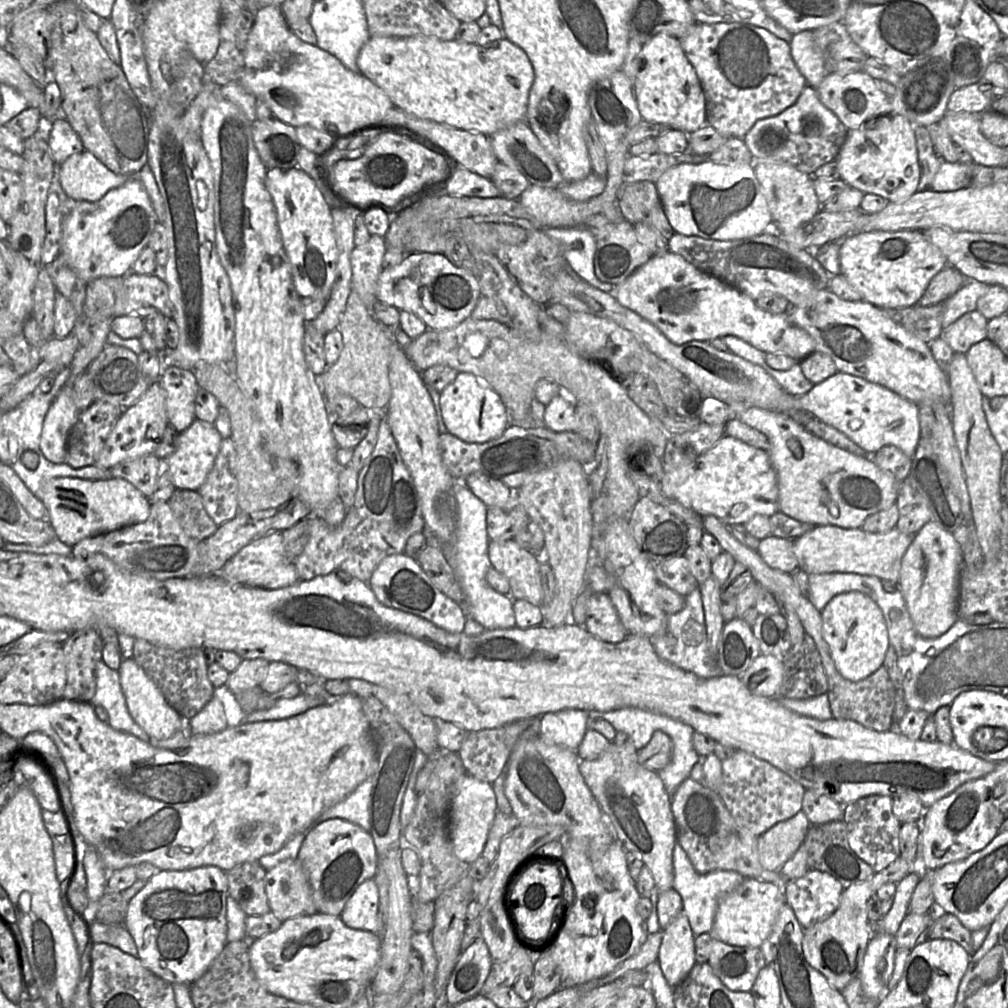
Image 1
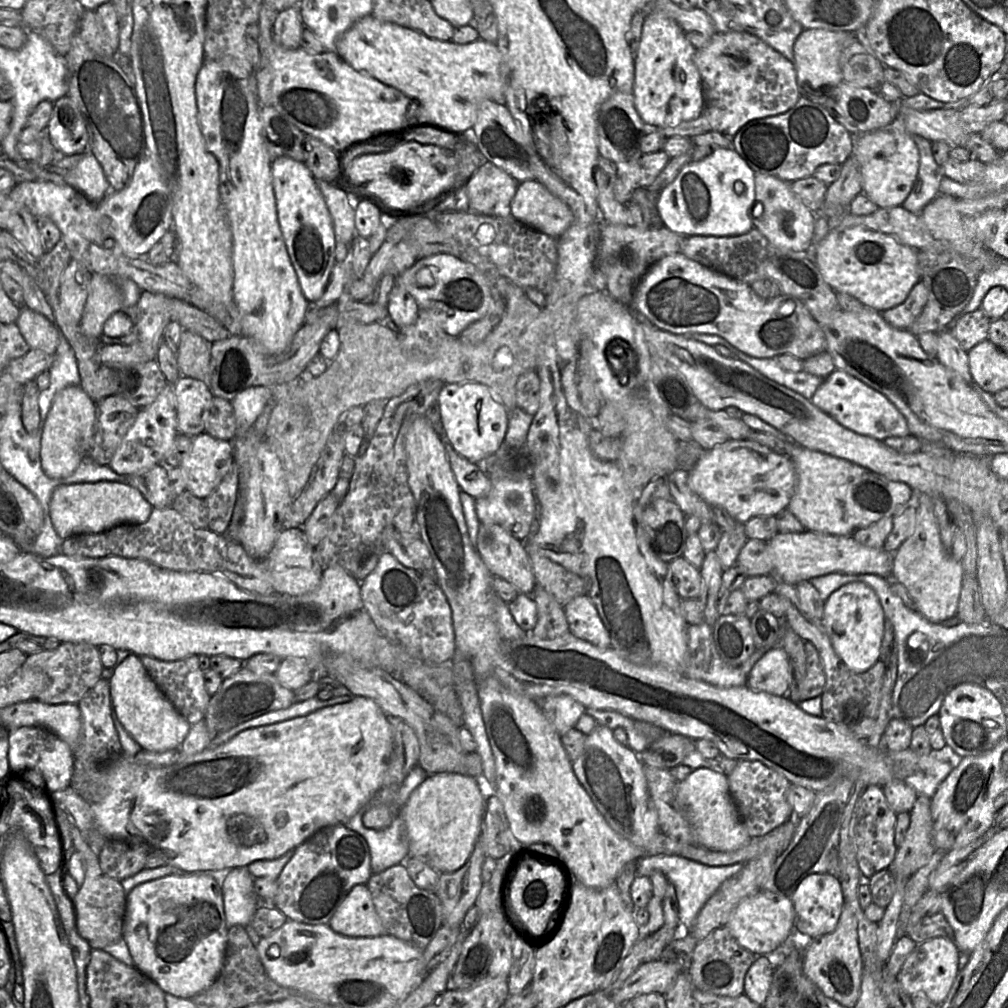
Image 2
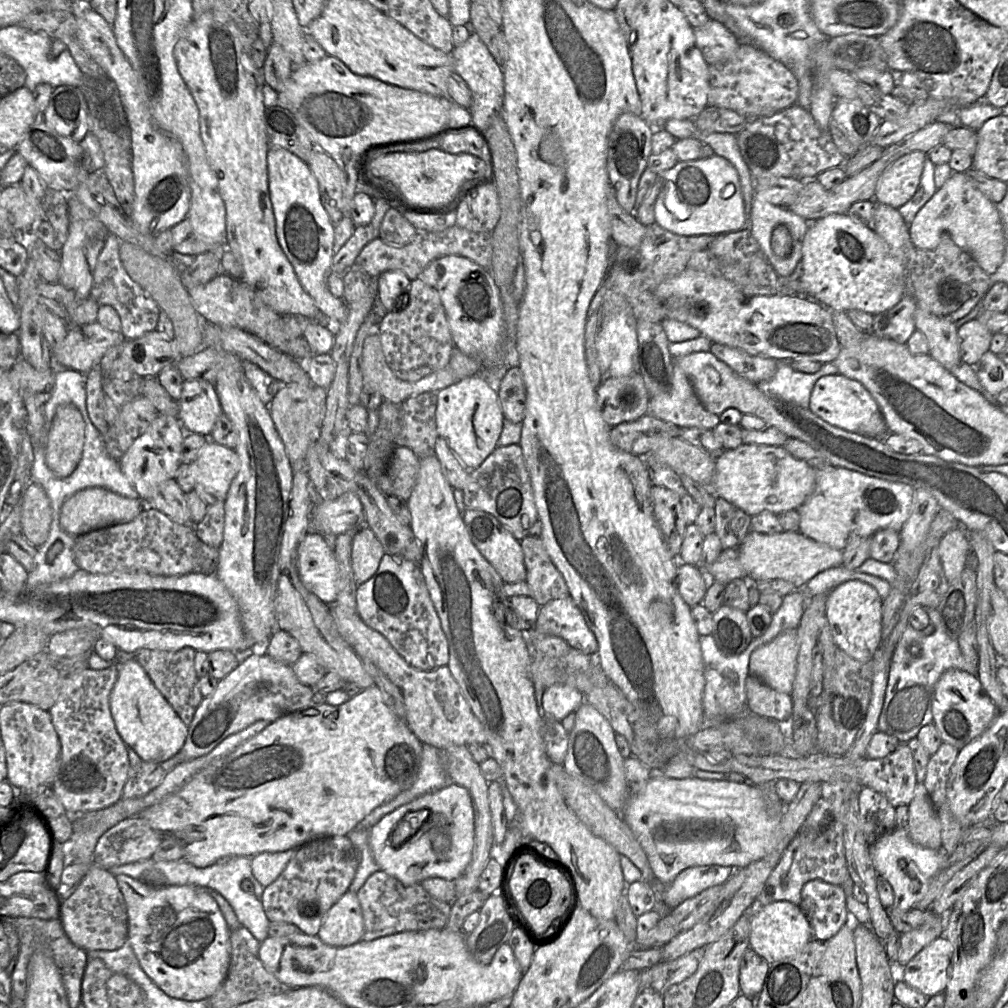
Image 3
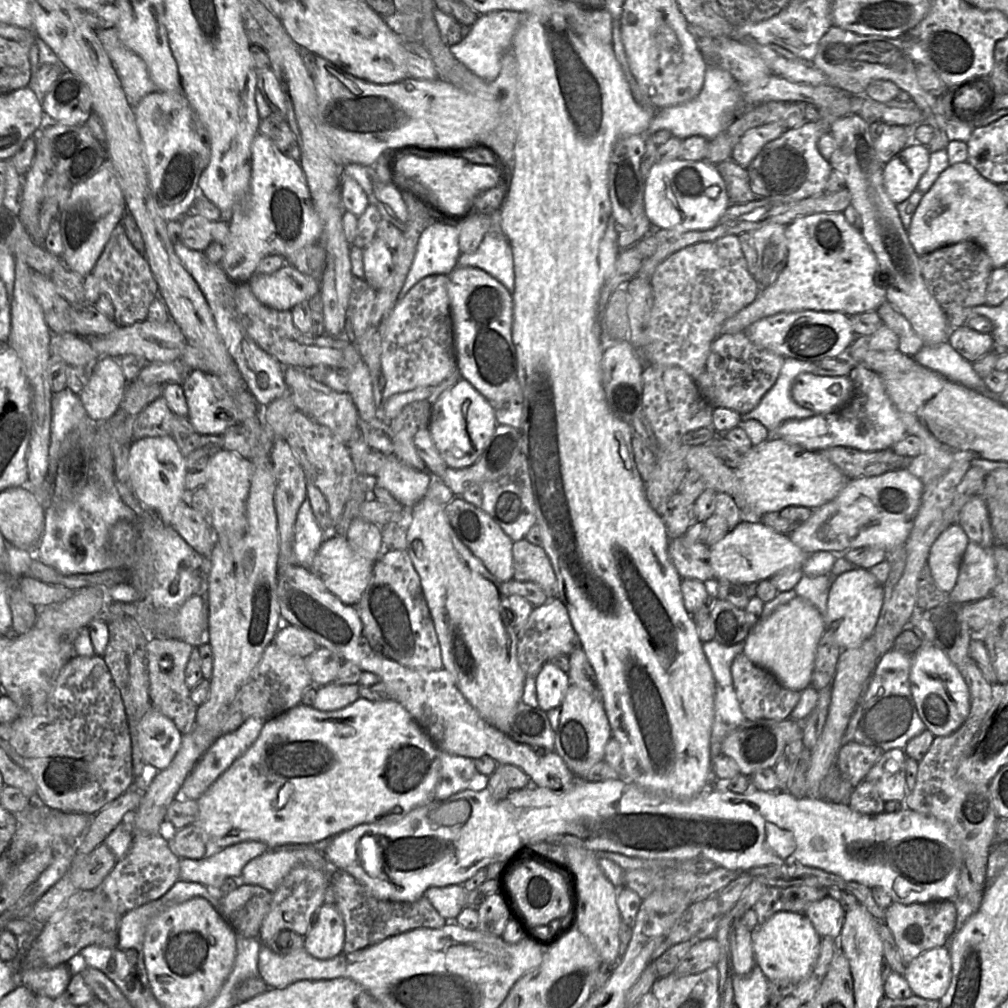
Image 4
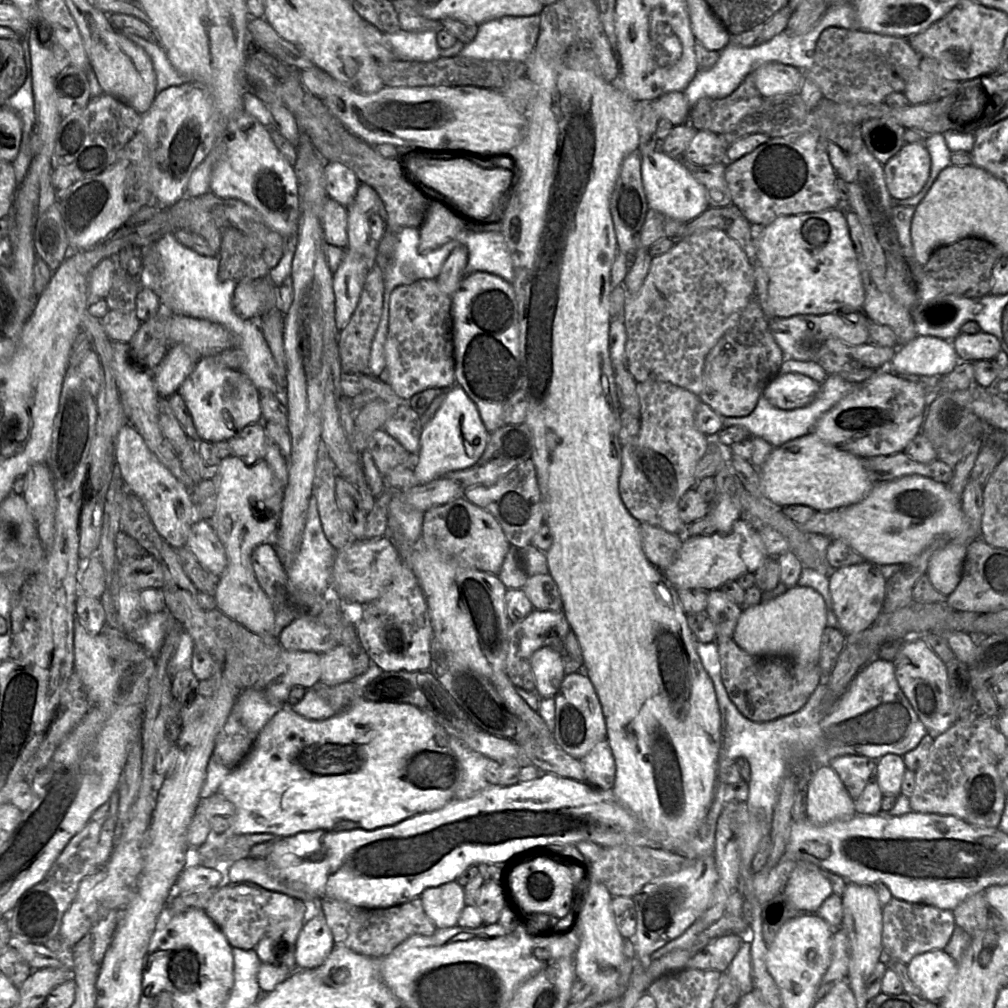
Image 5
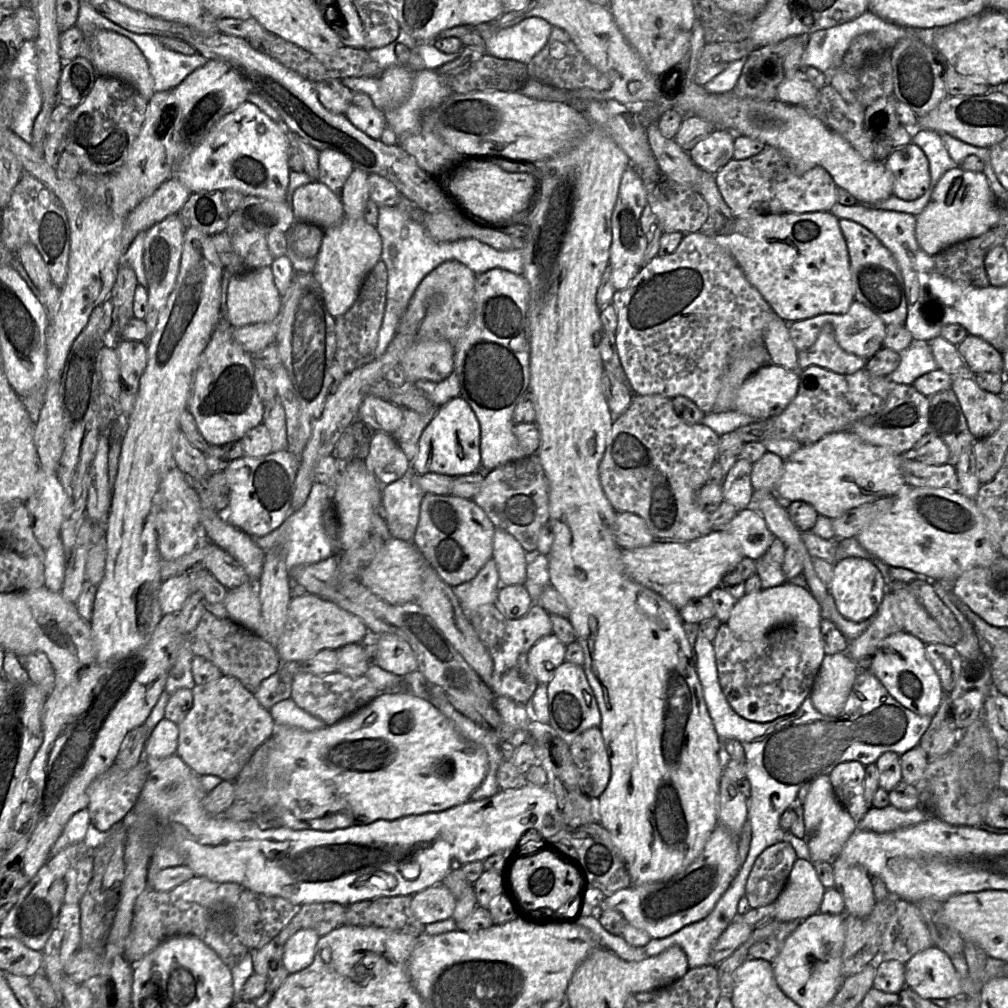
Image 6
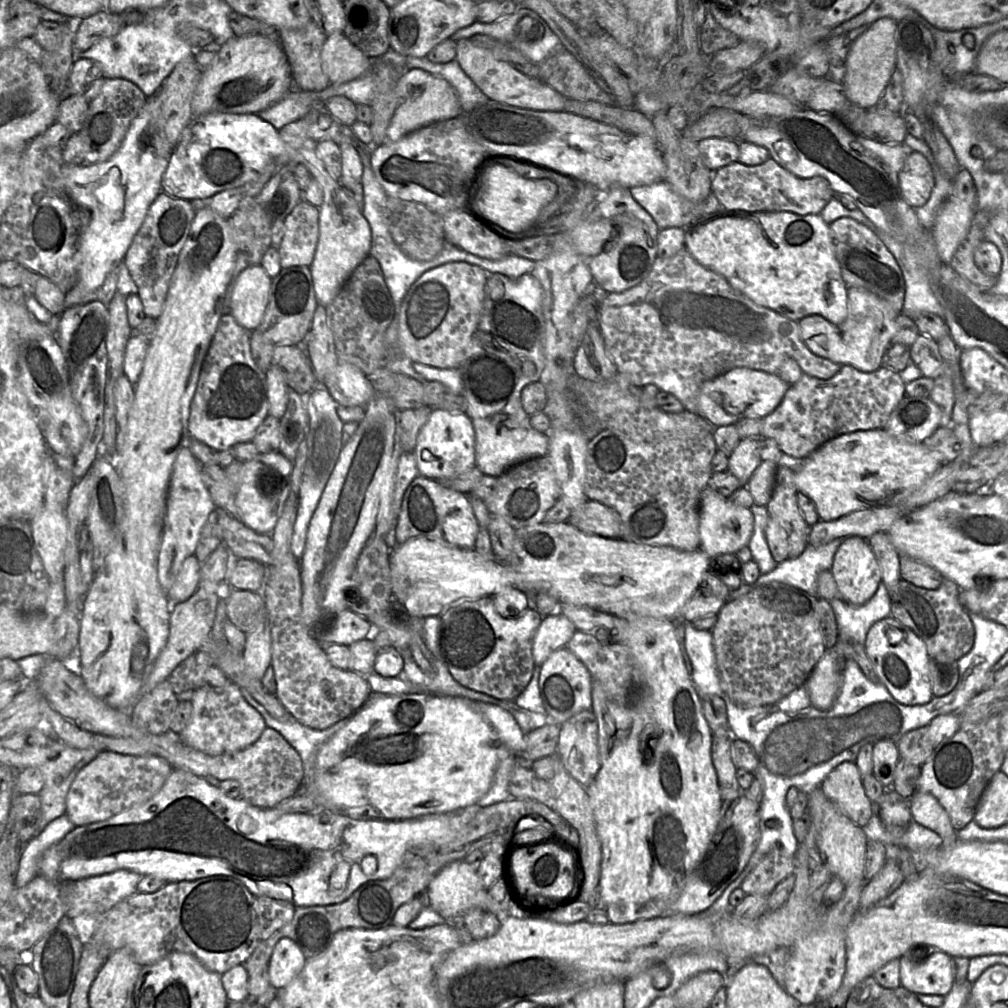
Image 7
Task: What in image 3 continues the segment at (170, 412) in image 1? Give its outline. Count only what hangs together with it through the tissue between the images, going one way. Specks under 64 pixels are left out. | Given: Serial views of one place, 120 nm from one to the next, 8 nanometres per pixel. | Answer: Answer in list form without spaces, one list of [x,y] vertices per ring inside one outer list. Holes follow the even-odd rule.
[[[202,378],[183,380],[178,401],[180,422],[186,433],[209,437],[223,413],[214,385]]]

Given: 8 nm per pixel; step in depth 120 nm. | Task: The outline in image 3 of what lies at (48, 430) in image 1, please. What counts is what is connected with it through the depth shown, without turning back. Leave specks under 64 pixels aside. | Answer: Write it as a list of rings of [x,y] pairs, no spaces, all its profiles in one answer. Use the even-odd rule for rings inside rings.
[[[73,404],[60,405],[54,415],[48,434],[45,461],[58,478],[70,476],[82,456],[85,423]]]

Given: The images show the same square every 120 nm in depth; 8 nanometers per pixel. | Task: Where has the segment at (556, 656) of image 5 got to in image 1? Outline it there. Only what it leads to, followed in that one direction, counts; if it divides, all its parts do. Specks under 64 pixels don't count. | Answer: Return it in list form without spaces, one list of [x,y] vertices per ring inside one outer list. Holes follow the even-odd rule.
[[[565,708],[540,717],[540,736],[551,744],[576,752],[588,726],[588,712]]]

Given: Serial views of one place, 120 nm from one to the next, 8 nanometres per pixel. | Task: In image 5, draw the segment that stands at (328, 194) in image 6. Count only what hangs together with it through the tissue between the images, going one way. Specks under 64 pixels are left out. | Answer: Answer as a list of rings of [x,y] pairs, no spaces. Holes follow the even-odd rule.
[[[328,197],[323,207],[322,225],[327,243],[342,248],[348,247],[347,208],[331,197]]]

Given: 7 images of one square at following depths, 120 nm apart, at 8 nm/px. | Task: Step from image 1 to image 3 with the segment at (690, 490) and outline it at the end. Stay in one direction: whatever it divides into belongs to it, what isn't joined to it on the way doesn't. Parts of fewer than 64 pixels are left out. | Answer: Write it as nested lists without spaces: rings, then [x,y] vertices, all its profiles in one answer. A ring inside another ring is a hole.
[[[742,444],[735,449],[723,450],[714,457],[712,491],[751,517],[762,512],[779,515],[798,509],[815,486],[816,468],[794,457],[781,446]]]

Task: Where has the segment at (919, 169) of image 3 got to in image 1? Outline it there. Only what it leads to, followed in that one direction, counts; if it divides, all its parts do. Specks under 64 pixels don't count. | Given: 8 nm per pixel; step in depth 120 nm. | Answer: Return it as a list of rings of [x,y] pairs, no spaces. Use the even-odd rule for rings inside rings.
[[[888,114],[868,120],[854,130],[848,130],[836,158],[840,179],[847,185],[854,187],[865,194],[875,194],[888,200],[889,203],[901,203],[917,191],[919,183],[919,164],[914,135],[914,124],[899,114]]]

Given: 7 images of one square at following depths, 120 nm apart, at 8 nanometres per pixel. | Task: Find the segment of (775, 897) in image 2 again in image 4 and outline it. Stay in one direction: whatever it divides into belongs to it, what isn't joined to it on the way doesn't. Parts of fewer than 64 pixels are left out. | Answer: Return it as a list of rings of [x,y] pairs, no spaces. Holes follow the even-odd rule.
[[[779,911],[752,933],[756,963],[768,981],[798,983],[816,962],[822,937],[804,913]]]

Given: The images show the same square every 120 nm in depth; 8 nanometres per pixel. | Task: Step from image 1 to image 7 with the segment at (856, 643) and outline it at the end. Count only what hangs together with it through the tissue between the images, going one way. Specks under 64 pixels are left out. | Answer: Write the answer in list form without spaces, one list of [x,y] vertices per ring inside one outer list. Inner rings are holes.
[[[860,536],[844,538],[831,571],[841,598],[855,605],[869,601],[882,582],[880,564],[869,542]]]

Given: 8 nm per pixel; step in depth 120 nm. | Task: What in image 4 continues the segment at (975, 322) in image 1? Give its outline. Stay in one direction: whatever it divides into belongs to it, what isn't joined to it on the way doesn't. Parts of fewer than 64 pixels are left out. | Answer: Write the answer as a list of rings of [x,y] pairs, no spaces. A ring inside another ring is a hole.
[[[967,325],[950,331],[948,342],[966,361],[972,363],[989,353],[994,338],[988,333],[979,333]]]

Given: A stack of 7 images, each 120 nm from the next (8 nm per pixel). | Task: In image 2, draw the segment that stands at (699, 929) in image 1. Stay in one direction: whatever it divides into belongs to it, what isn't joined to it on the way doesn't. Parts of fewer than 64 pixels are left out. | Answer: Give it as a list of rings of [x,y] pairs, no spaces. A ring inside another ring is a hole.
[[[666,854],[645,856],[636,860],[636,863],[637,876],[650,877],[654,871],[660,871],[674,885],[679,905],[679,918],[684,931],[690,929],[702,907],[717,891],[720,885],[725,880],[739,873],[744,866],[742,863],[709,866],[681,856]]]

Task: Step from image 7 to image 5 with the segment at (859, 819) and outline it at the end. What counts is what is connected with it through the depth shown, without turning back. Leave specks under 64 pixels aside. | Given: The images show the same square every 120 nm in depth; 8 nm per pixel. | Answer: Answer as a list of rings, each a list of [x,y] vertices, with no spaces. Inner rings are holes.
[[[844,755],[836,757],[829,765],[836,771],[851,798],[856,801],[861,796],[869,778],[875,774],[877,759]]]

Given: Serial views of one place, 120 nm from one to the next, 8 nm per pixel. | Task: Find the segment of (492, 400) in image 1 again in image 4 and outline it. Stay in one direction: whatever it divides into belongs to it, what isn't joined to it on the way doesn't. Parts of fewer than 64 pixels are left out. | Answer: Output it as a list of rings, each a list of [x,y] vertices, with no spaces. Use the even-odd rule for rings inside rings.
[[[460,379],[433,403],[428,430],[447,466],[453,469],[473,465],[487,448],[498,423],[495,409],[467,380]]]

